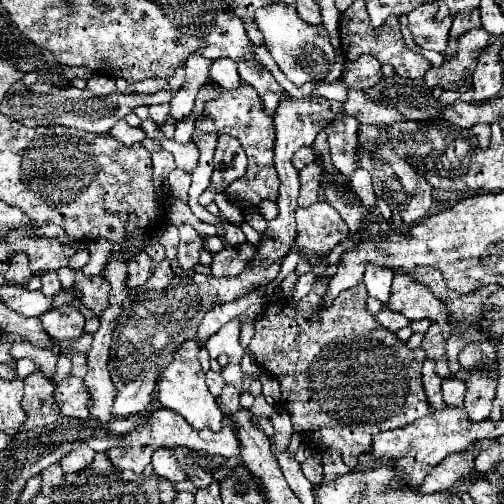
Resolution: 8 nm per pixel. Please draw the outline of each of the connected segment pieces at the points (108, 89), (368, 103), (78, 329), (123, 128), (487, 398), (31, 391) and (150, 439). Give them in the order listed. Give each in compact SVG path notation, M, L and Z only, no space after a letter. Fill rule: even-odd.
M94 75L88 79L88 89L96 95L102 95L102 93L112 93L116 91L116 85L114 85L114 77L108 77L108 75Z
M350 91L348 101L344 103L346 115L356 117L360 123L374 123L374 125L394 125L396 121L404 121L404 115L384 103L376 103L370 97L366 97L364 91Z
M74 305L50 309L40 319L44 329L56 343L72 343L84 333L84 315Z
M118 121L110 131L110 135L120 139L124 145L134 145L146 137L146 133L140 127L131 127L126 121Z
M470 373L466 379L466 397L464 397L464 411L468 413L470 421L484 421L490 415L492 401L496 395L498 375L492 373Z
M40 371L32 373L23 382L22 407L26 411L27 420L20 430L36 429L58 421L60 413L56 413L56 403L52 401L52 391L56 385Z
M162 407L162 409L156 409L154 413L150 413L128 435L124 435L124 441L120 445L108 449L108 457L110 457L112 465L122 471L130 469L134 473L142 473L146 469L146 465L150 465L152 453L160 447L188 447L188 449L206 451L210 455L222 455L222 457L240 455L240 443L236 439L236 431L232 429L232 425L226 425L220 433L212 433L210 429L196 431L196 429L192 429L192 425L188 425L188 421L184 421L184 417Z

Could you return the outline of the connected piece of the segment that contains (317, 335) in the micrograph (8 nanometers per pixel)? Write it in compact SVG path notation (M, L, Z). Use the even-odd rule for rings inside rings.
M320 279L298 305L270 301L266 313L256 321L256 333L248 349L254 353L256 363L278 379L282 393L280 407L292 417L294 433L300 433L306 443L318 445L322 451L336 449L344 463L354 469L358 455L372 447L374 435L404 427L430 413L420 377L426 357L422 349L406 349L406 343L402 343L392 331L384 329L374 315L368 313L368 293L364 285L360 285L360 289L340 293L332 305L324 305L324 309L320 309L320 297L324 297L326 283L326 279Z

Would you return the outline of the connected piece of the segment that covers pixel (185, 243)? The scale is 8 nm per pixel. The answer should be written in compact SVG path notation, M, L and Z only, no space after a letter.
M183 224L178 227L180 242L178 246L177 257L183 257L183 253L185 249L188 249L188 252L193 248L202 248L203 241L195 229L187 224Z

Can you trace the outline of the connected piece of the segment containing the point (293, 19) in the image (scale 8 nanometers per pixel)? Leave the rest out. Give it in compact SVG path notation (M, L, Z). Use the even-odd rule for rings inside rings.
M272 3L256 11L256 25L264 33L264 47L270 51L280 71L296 85L302 87L308 81L326 79L328 71L336 63L336 51L330 43L330 35L324 25L310 25L302 21L292 5Z

